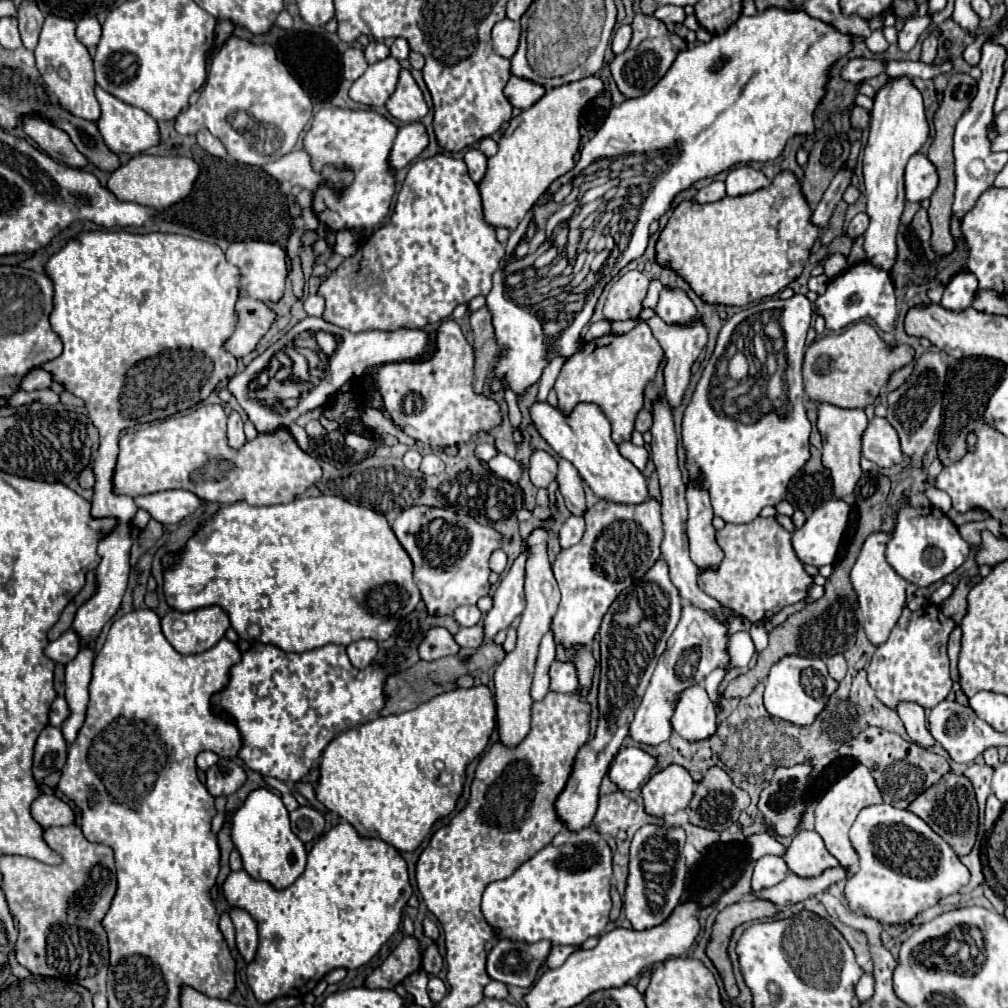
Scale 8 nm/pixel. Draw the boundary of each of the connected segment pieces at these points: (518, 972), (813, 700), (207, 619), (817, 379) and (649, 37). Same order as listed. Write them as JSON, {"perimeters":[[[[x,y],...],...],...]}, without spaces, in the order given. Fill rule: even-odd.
{"perimeters":[[[[507,939],[497,941],[487,955],[487,973],[495,981],[527,989],[537,979],[537,971],[543,967],[549,949],[549,941],[539,941],[533,945]]],[[[801,655],[781,657],[765,679],[765,709],[779,719],[795,725],[811,725],[815,717],[827,705],[827,699],[837,689],[837,681],[829,677],[827,665],[821,659],[809,659]]],[[[203,607],[197,611],[189,611],[189,613],[181,613],[171,609],[163,619],[163,635],[167,637],[167,641],[183,655],[191,655],[191,653],[203,653],[207,649],[211,649],[219,639],[223,639],[225,631],[229,629],[229,615],[217,607]],[[173,621],[185,621],[185,629],[183,631],[173,631]]],[[[855,323],[847,327],[843,333],[825,335],[805,351],[803,363],[803,379],[805,393],[809,399],[819,403],[831,403],[847,409],[863,409],[875,401],[879,389],[887,383],[889,375],[913,359],[913,349],[909,345],[889,347],[877,335],[877,331],[869,323]]],[[[639,13],[633,19],[633,39],[631,39],[627,51],[617,55],[609,65],[611,75],[613,75],[619,91],[625,97],[645,95],[667,73],[667,69],[675,61],[675,55],[679,51],[685,51],[685,49],[687,49],[687,43],[679,35],[669,33],[667,27],[663,25],[663,21],[659,21],[651,15],[641,15]]]]}

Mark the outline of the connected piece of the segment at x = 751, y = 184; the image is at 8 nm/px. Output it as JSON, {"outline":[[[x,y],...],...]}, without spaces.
{"outline":[[[739,165],[735,169],[729,171],[727,175],[727,195],[729,197],[737,197],[737,195],[745,195],[745,193],[753,193],[757,189],[767,187],[771,181],[757,169],[749,167],[749,165]]]}

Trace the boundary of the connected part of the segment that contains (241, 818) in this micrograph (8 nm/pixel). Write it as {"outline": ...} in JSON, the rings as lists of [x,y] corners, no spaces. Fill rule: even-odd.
{"outline":[[[265,787],[255,789],[247,795],[243,805],[233,813],[231,841],[241,853],[243,869],[259,881],[269,881],[277,889],[289,887],[305,869],[307,851],[301,839],[291,831],[289,811],[281,797]]]}

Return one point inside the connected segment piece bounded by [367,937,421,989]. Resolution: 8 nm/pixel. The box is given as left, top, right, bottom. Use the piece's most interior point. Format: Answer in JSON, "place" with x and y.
{"place":[406,959]}

